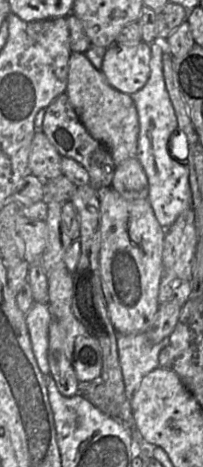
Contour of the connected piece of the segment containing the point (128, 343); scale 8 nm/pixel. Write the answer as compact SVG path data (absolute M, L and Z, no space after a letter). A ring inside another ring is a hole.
M117 333L118 356L125 385L126 398L131 401L143 378L159 367L159 354L169 338L152 343L146 333Z

